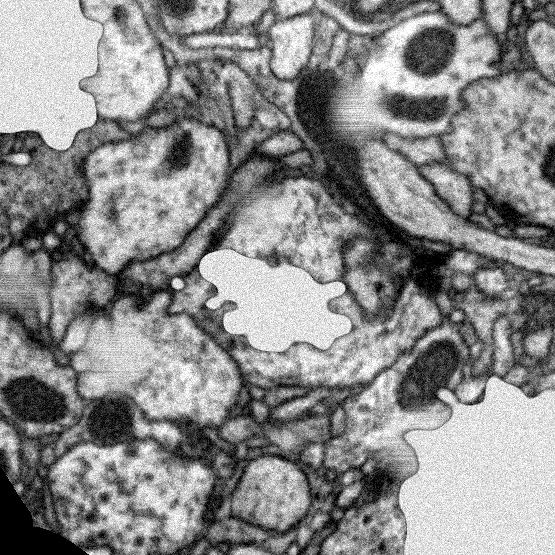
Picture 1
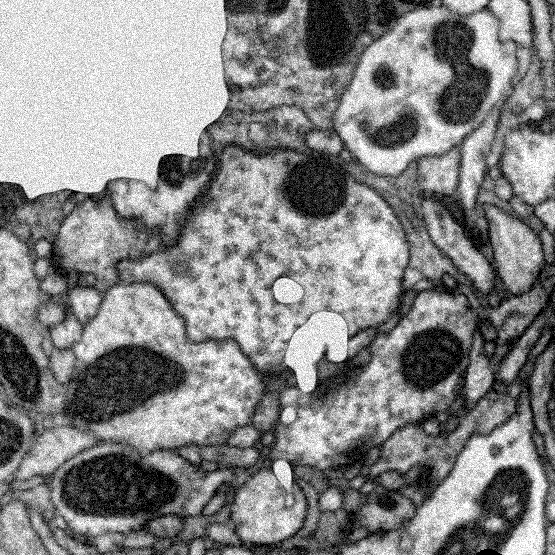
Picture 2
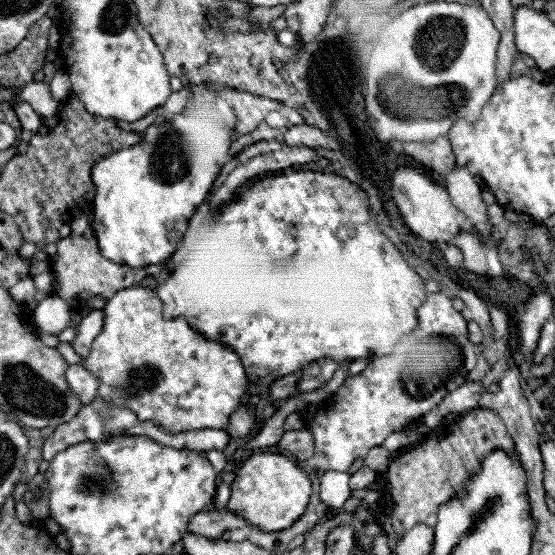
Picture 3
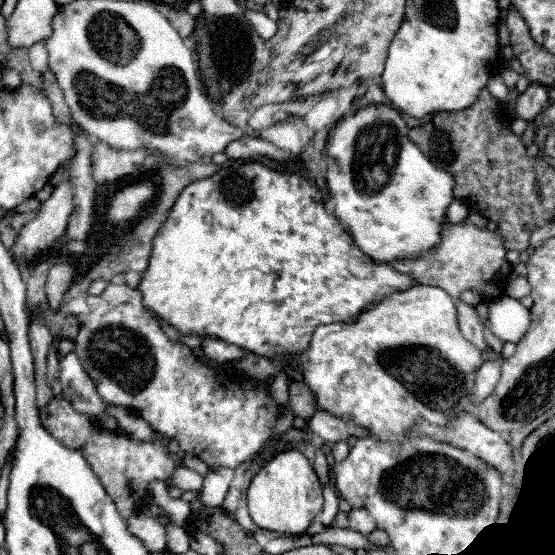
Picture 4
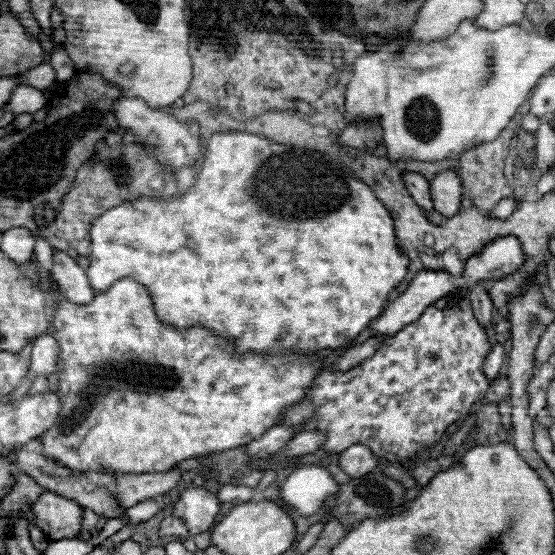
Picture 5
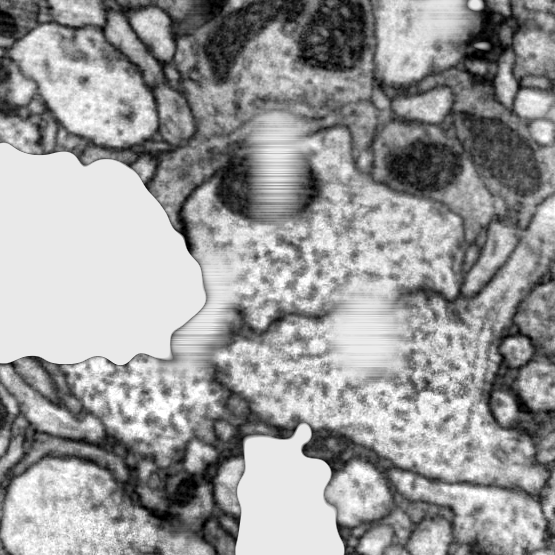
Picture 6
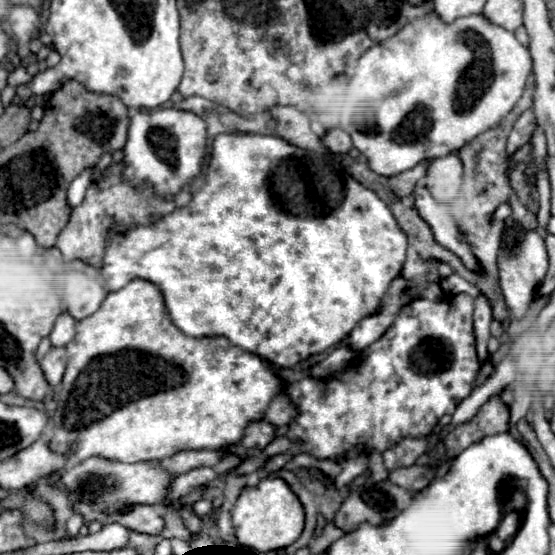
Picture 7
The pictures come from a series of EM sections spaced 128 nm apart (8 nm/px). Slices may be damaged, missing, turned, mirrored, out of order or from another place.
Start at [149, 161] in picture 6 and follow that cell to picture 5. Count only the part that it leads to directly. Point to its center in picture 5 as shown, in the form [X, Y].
[418, 187]

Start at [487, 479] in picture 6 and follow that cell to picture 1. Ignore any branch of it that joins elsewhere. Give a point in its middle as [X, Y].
[171, 368]

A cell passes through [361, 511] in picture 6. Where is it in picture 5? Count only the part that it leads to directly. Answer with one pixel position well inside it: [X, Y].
[197, 508]

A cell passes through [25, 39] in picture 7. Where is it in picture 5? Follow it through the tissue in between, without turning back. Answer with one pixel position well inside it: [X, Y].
[20, 7]

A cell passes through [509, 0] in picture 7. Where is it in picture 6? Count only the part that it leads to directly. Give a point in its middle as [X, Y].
[72, 6]

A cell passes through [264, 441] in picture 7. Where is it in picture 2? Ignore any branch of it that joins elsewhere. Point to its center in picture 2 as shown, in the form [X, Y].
[245, 436]

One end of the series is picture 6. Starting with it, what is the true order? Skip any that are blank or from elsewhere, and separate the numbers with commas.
6, 5, 7, 2, 4, 3, 1

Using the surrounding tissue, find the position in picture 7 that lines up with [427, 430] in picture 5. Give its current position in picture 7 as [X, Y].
[423, 429]

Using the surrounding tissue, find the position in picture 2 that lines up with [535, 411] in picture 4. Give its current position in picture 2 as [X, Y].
[20, 403]

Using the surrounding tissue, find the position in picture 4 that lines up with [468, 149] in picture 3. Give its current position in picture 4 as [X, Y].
[81, 145]

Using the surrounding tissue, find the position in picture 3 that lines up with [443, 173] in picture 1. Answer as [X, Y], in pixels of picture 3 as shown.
[443, 165]

